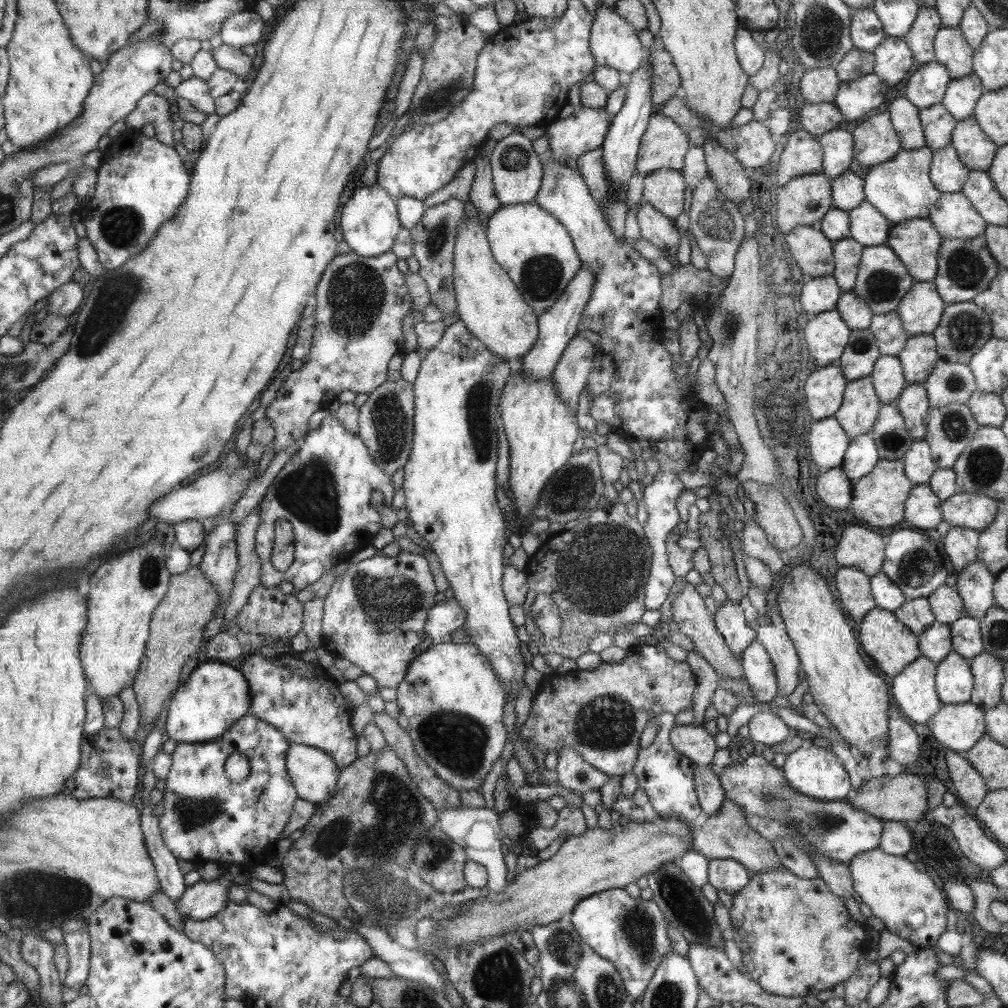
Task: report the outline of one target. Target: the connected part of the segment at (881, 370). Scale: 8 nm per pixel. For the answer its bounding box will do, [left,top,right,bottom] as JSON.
[871,354,908,405]

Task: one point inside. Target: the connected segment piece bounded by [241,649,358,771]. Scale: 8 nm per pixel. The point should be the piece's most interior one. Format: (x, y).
(299, 699)

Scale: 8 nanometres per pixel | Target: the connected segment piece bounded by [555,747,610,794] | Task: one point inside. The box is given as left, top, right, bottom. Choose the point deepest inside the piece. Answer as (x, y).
(574, 772)

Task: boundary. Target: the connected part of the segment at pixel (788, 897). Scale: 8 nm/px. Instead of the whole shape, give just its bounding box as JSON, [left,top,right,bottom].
[730,866,866,998]

